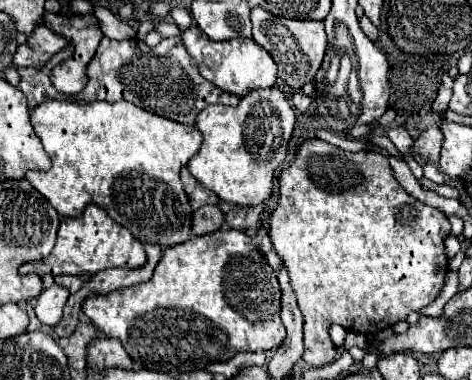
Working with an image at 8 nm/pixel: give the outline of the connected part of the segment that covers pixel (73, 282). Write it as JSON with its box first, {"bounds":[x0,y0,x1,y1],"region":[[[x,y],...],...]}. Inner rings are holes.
{"bounds":[54,275,82,293],"region":[[[60,275],[58,279],[54,279],[58,285],[62,285],[62,287],[66,287],[70,293],[76,293],[80,287],[82,287],[82,277],[76,277],[76,275]]]}

